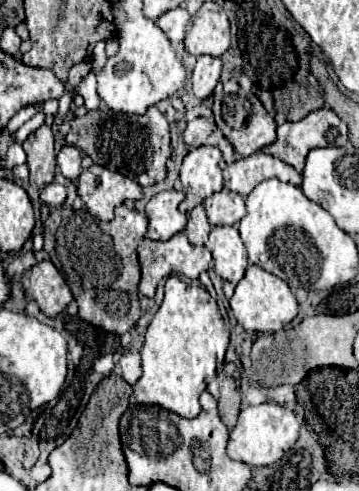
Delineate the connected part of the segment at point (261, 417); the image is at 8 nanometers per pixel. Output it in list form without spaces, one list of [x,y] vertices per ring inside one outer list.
[[[261,403],[255,407],[245,407],[241,409],[239,421],[231,431],[231,437],[227,443],[227,455],[247,465],[257,465],[257,467],[273,465],[295,445],[297,437],[299,437],[299,423],[293,411],[277,403]]]

